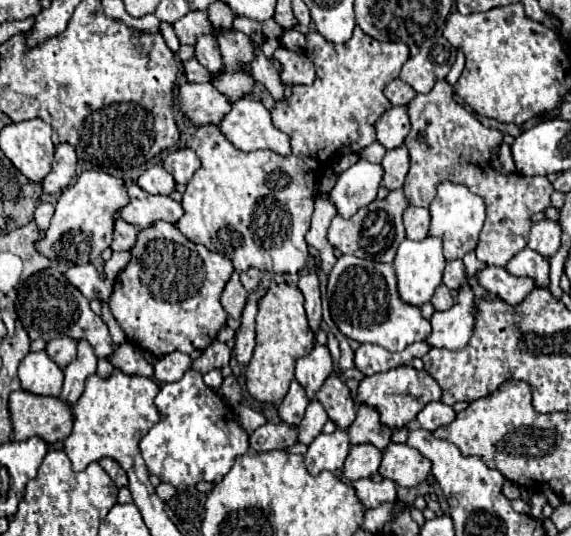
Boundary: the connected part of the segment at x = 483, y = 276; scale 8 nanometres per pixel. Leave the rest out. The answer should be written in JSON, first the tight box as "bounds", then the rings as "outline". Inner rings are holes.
{"bounds":[476,265,536,305],"outline":[[[492,265],[478,271],[476,281],[486,291],[496,293],[500,299],[504,299],[506,303],[512,303],[512,305],[520,303],[528,295],[528,291],[532,291],[532,287],[536,287],[532,279],[514,277],[504,267],[492,267]]]}

